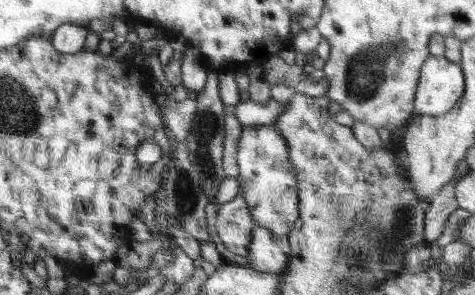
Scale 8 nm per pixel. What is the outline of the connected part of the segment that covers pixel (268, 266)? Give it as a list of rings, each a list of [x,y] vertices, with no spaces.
[[[262,227],[252,232],[252,241],[248,250],[248,264],[259,274],[281,272],[286,266],[287,255],[280,250],[276,236]]]

